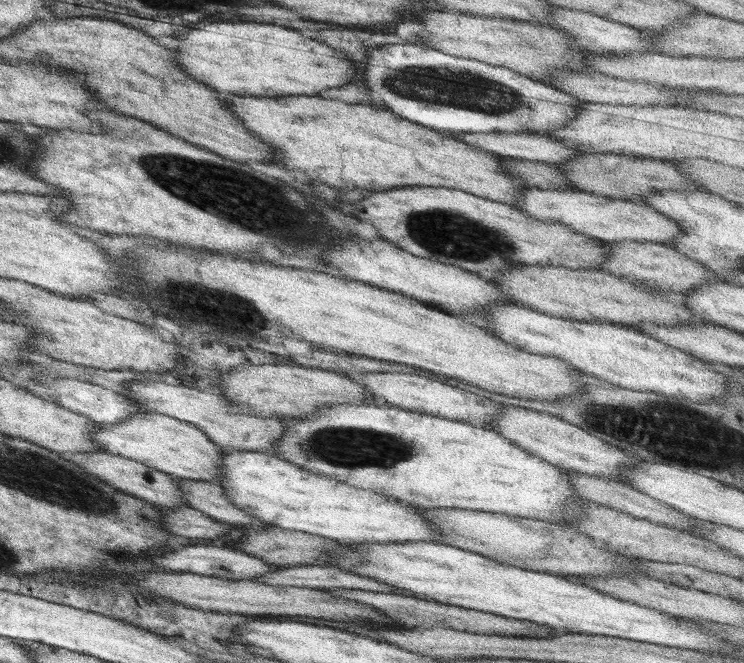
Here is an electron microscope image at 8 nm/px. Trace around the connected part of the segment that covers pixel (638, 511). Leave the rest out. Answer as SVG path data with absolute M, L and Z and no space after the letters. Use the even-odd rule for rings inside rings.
M568 470L568 479L570 479L570 483L572 483L572 487L574 487L574 491L576 491L578 495L582 495L585 499L590 499L592 502L598 503L599 505L604 505L614 510L630 514L633 517L650 520L653 523L665 524L669 527L676 527L683 531L690 531L692 528L702 526L700 519L686 514L658 499L654 499L624 482L614 481L606 476L582 474L582 472L576 470Z

